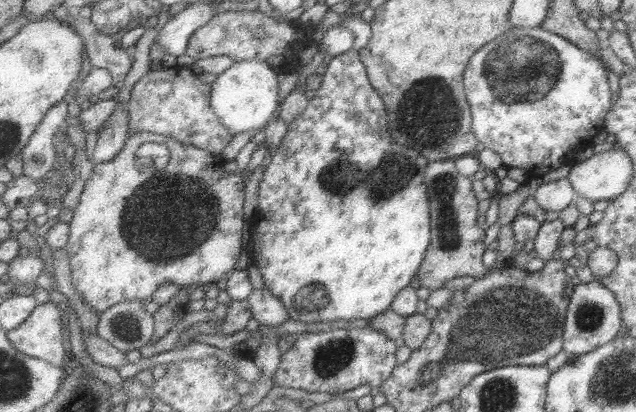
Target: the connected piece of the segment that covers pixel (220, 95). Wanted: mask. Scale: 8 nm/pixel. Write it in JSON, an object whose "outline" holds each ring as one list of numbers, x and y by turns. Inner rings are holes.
{"outline":[[248,60,237,62,230,70,218,76,213,83,213,106,232,134,248,130,264,131,270,126,281,108,280,76,271,62]]}

